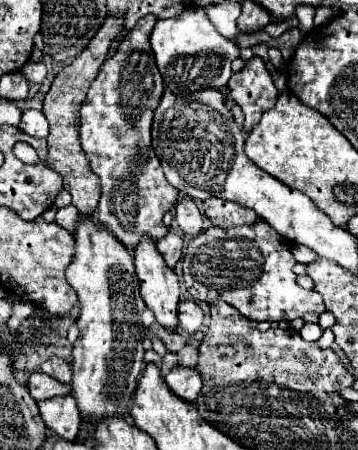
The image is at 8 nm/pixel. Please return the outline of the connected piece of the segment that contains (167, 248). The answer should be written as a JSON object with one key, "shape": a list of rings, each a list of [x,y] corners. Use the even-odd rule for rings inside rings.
{"shape":[[[170,228],[170,230],[168,230],[168,234],[166,234],[164,238],[156,240],[156,248],[158,248],[158,250],[160,250],[160,254],[164,256],[166,264],[168,264],[170,268],[174,268],[174,266],[176,266],[176,262],[180,260],[180,256],[182,256],[184,238],[182,238],[180,234],[176,234],[176,232]]]}

